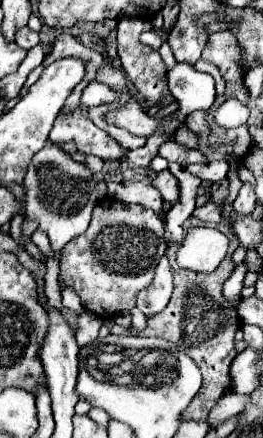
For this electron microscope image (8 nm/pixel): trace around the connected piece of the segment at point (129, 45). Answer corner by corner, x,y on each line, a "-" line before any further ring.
138,16
120,18
118,20
118,56
122,60
124,72
132,80
132,84
138,86
138,92
144,98
145,105
152,107
162,100
169,92
169,88
168,82
166,82
166,66
164,66
160,54
140,42
140,34
146,30
152,30
152,22
148,18
138,18

